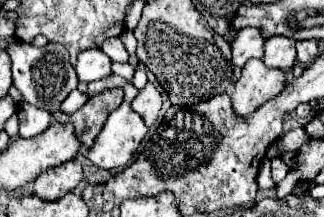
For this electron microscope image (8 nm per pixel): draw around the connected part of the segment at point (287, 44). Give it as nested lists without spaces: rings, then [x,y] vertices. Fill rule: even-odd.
[[[269,37],[265,41],[263,61],[267,67],[291,69],[297,59],[296,41],[287,37]]]

